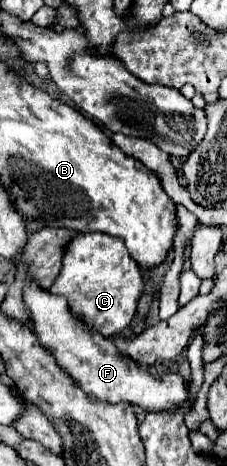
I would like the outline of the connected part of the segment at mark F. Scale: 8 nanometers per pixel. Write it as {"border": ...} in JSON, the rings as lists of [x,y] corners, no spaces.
{"border":[[[31,283],[29,287],[25,287],[25,305],[29,305],[35,333],[41,343],[55,355],[57,363],[65,371],[69,371],[69,375],[81,385],[85,393],[107,403],[129,401],[145,411],[169,411],[187,399],[189,389],[179,373],[163,373],[161,379],[153,377],[133,359],[119,353],[111,339],[91,335],[85,323],[73,317],[63,297],[51,295],[49,291],[41,291]]]}

